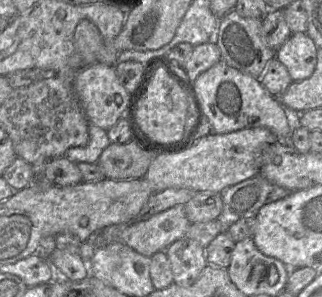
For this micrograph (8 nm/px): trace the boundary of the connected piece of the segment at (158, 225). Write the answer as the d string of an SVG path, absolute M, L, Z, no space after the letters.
M177 205L147 219L117 226L117 240L114 241L121 241L139 254L151 258L184 238L191 225L185 206Z

